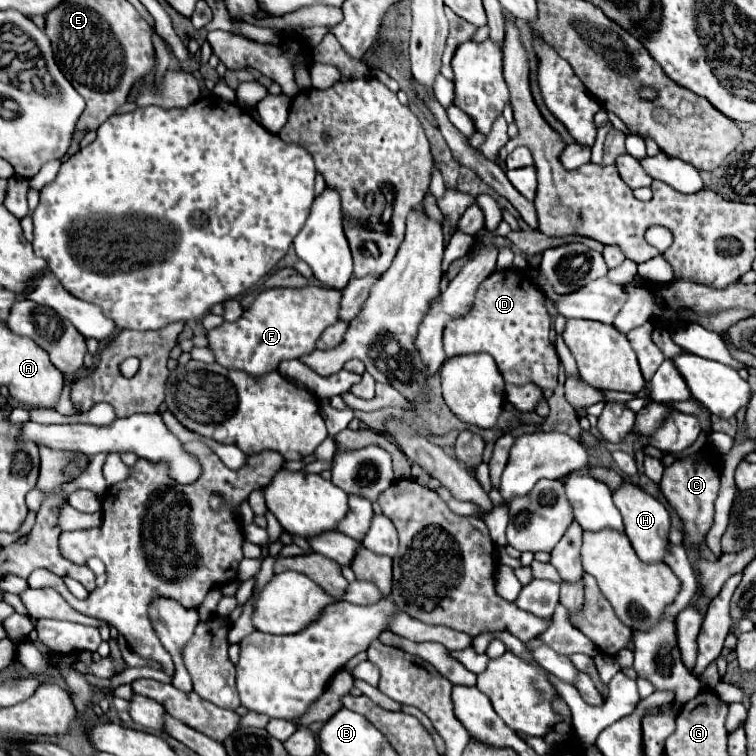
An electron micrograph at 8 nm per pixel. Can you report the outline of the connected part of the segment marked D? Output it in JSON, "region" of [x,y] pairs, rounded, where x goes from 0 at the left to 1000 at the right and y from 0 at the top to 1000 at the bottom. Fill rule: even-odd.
{"region":[[[655,358],[634,377],[623,411],[594,427],[586,440],[589,467],[594,475],[623,467],[647,467],[671,507],[705,507],[731,517],[737,512],[739,470],[729,448],[729,419],[721,409],[721,388],[689,361],[697,358]]]}

